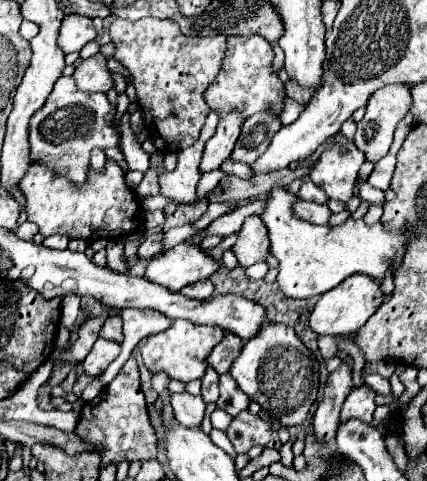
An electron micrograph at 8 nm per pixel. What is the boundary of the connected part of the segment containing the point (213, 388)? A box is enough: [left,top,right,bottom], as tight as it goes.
[202,368,218,402]

